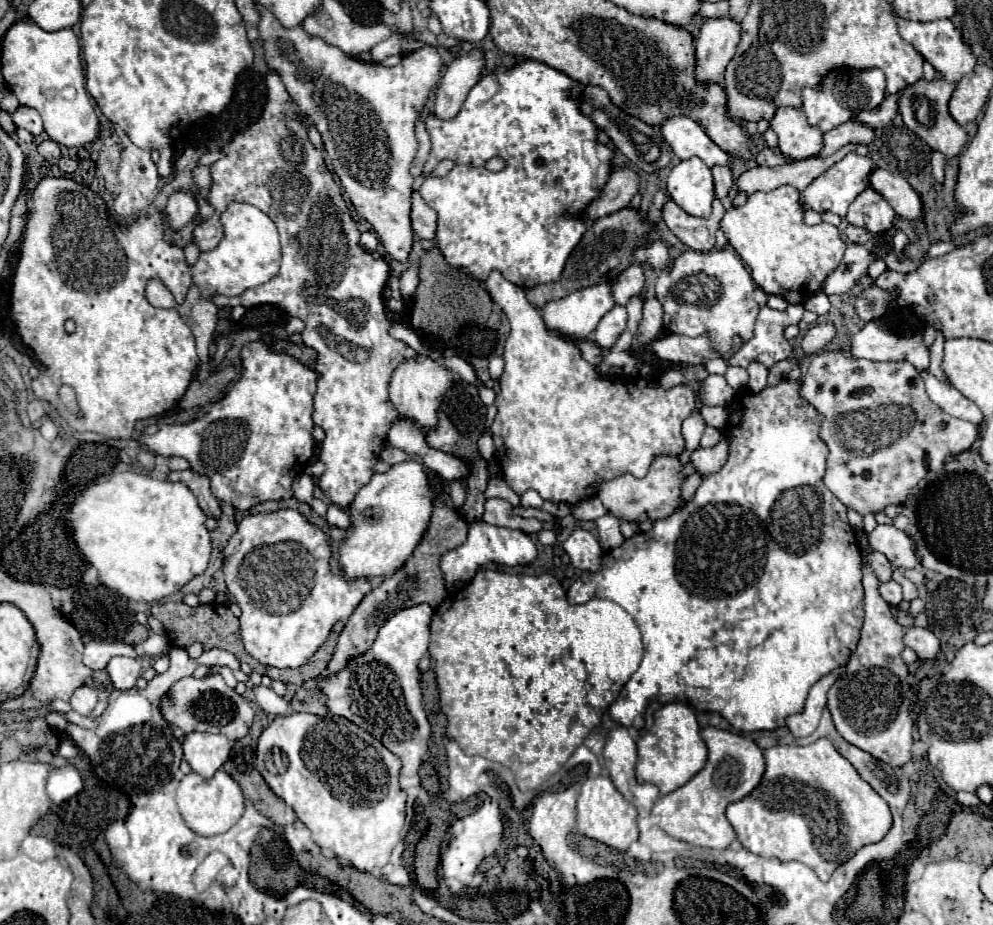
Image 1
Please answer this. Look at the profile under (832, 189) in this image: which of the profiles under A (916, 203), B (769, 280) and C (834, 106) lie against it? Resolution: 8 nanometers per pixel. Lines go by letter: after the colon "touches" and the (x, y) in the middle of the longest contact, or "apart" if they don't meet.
A: touches (869, 176)
B: touches (801, 200)
C: apart

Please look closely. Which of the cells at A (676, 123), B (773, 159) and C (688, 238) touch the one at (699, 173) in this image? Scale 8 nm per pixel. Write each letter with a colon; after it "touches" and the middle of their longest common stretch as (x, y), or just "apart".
A: touches (700, 158)
B: apart
C: touches (690, 213)

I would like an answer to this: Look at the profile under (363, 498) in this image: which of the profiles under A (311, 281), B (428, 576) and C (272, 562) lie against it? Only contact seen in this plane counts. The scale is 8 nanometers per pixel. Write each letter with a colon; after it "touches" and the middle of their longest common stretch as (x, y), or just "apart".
A: touches (360, 489)
B: touches (419, 542)
C: touches (355, 577)

